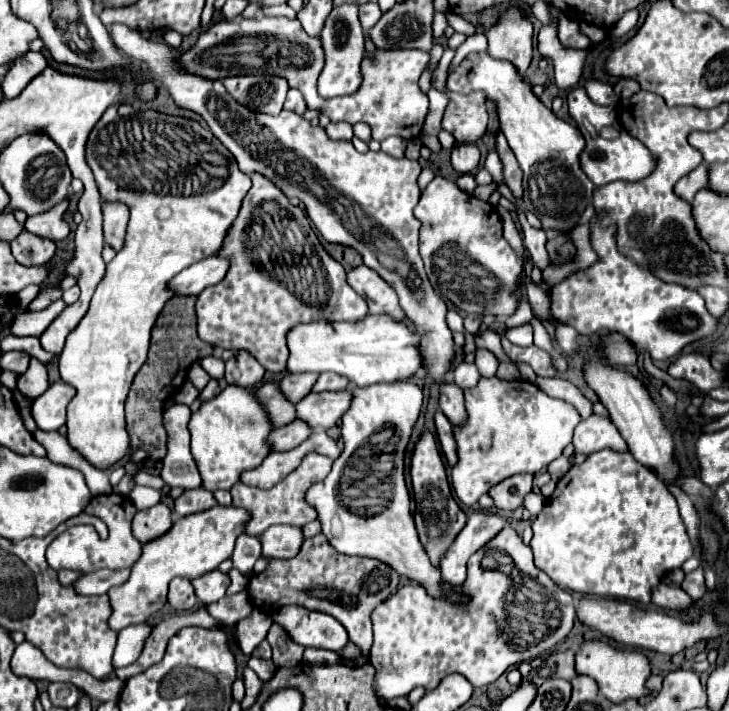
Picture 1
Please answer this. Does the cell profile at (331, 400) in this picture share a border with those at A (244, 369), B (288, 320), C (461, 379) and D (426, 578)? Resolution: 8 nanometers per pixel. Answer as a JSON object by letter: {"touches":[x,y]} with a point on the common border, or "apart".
{"A":"apart","B":"apart","C":"apart","D":{"touches":[351,402]}}

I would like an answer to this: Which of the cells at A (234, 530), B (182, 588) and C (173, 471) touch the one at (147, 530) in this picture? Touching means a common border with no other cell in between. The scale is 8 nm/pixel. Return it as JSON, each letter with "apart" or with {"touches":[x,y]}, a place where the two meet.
{"A":{"touches":[162,534]},"B":"apart","C":"apart"}

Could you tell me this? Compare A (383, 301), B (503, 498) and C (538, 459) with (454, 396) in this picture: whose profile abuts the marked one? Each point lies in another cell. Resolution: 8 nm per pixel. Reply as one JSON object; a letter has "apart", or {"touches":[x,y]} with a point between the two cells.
{"A":"apart","B":"apart","C":{"touches":[464,409]}}

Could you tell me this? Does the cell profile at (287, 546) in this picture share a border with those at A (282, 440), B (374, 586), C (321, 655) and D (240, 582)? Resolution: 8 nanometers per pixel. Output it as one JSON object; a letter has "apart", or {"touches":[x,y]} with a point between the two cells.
{"A":"apart","B":{"touches":[289,557]},"C":"apart","D":"apart"}

